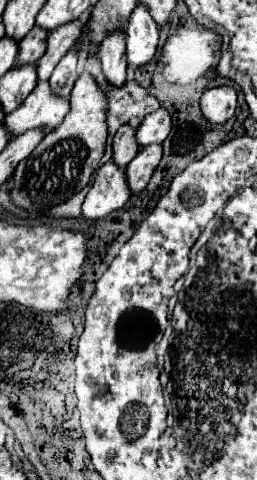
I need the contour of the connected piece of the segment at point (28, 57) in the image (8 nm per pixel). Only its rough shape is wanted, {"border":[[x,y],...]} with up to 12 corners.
{"border":[[34,26],[18,44],[16,66],[36,64],[48,34]]}

